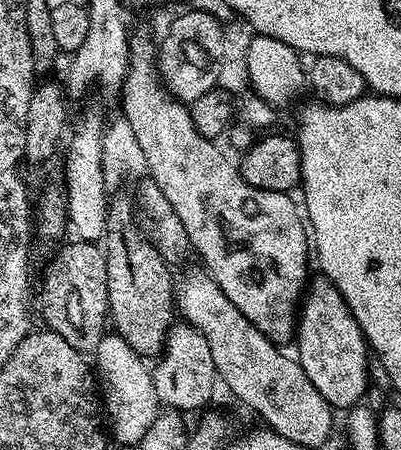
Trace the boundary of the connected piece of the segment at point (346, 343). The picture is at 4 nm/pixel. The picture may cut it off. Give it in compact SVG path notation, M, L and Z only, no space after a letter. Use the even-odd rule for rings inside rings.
M323 275L314 276L308 282L297 319L296 345L297 361L319 394L334 410L348 411L364 398L361 396L369 385L371 350L343 295L339 295L337 288Z

